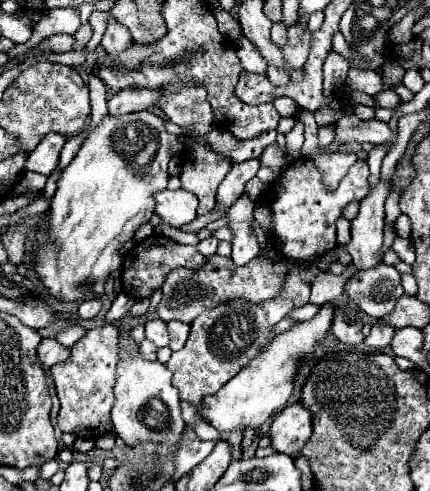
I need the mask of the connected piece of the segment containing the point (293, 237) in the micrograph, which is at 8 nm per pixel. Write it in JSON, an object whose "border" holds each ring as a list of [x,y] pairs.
{"border":[[[297,159],[284,171],[281,189],[275,193],[271,205],[273,223],[271,233],[277,241],[277,251],[297,263],[311,263],[331,249],[337,247],[335,223],[339,221],[343,209],[351,201],[361,201],[369,193],[369,167],[365,161],[355,161],[347,171],[343,181],[335,191],[325,191],[321,185],[321,175],[311,159]]]}

